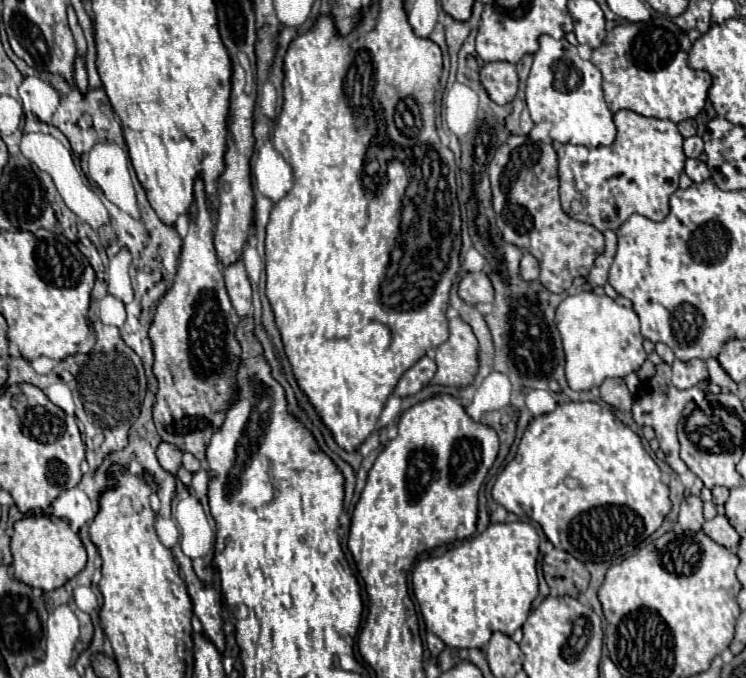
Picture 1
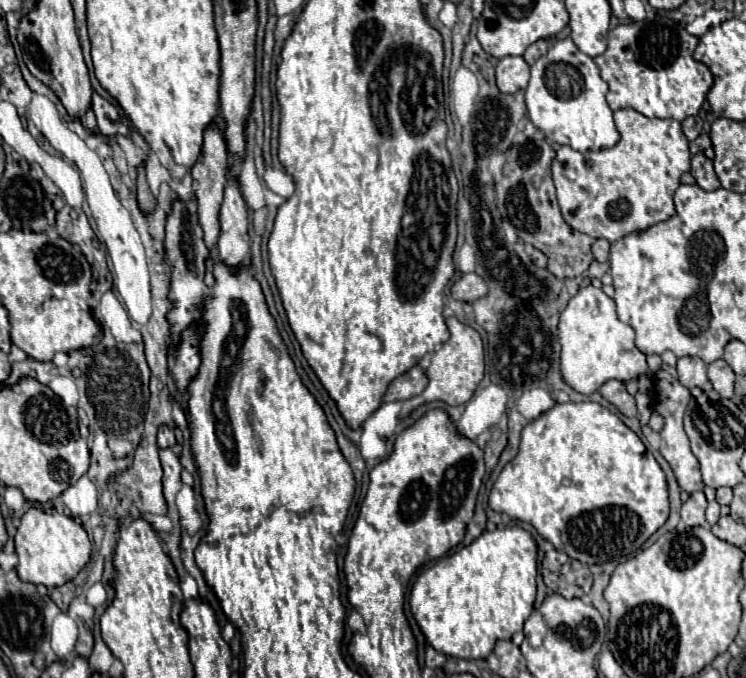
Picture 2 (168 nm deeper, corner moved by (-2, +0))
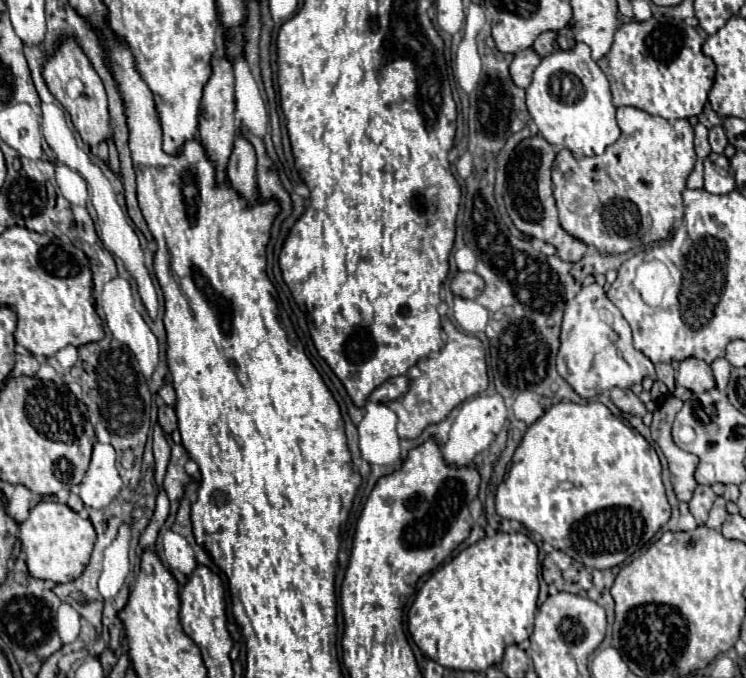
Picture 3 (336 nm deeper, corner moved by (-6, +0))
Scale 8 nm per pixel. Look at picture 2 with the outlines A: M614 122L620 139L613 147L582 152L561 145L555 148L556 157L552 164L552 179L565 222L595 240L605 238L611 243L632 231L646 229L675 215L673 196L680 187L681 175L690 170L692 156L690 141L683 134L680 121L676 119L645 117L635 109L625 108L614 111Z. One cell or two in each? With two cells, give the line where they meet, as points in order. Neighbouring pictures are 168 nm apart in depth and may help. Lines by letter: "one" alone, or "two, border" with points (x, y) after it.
A: one

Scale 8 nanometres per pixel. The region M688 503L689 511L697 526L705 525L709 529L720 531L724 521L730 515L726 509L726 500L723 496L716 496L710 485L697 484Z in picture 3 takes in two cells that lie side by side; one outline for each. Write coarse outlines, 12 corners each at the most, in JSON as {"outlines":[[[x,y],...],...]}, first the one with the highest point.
{"outlines":[[[697,484],[688,501],[697,526],[707,522],[716,493]],[[716,496],[705,526],[722,530],[729,515],[726,500]]]}

